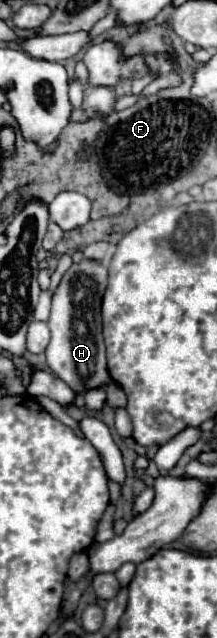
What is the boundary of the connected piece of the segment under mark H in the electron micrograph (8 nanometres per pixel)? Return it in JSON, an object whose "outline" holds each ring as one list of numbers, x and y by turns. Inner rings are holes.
{"outline":[[82,260,80,264,72,264,70,270,64,274,58,290,52,294,52,312,50,312,50,344,46,348,46,362,50,370,64,380,74,392,88,392,112,382,108,368,106,368,106,352,104,352,104,338,102,338,102,318,100,318,100,304,106,290,106,268,100,266,96,260]]}

